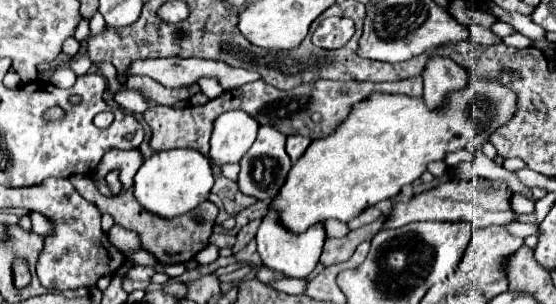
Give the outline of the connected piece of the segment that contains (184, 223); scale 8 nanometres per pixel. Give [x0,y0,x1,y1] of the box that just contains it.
[69,176,217,266]

